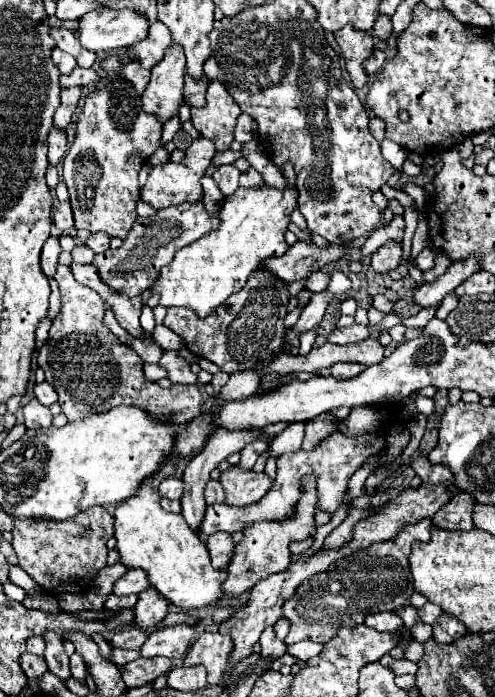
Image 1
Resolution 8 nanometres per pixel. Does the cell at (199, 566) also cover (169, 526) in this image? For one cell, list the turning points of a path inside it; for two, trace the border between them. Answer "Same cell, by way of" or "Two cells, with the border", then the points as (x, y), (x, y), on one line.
Same cell, by way of (185, 547)

